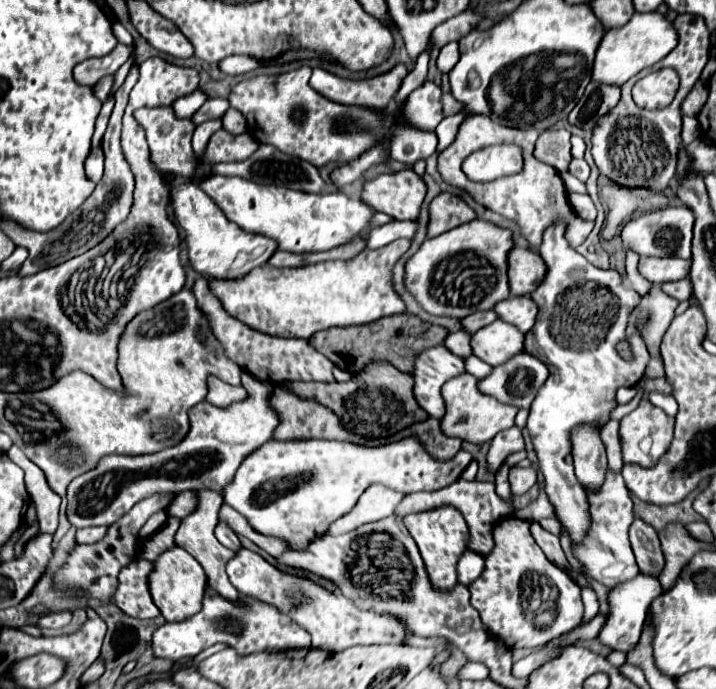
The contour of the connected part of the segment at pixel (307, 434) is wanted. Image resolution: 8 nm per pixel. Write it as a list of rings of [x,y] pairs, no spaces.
[[[285,385],[275,387],[271,405],[281,417],[275,439],[281,439],[281,441],[287,441],[287,439],[339,439],[339,441],[345,441],[351,437],[351,433],[339,423],[339,417],[329,407],[321,407],[321,403],[315,403],[315,399],[303,399],[303,397],[295,395],[293,391],[289,391]]]

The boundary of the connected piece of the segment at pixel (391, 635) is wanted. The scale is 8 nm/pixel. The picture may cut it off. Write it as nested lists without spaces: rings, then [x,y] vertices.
[[[239,549],[239,553],[227,563],[227,575],[243,597],[275,605],[281,613],[287,613],[295,623],[309,631],[315,649],[343,651],[355,645],[403,645],[405,639],[413,635],[411,631],[407,631],[407,627],[403,627],[403,623],[399,623],[399,619],[395,619],[395,615],[359,611],[343,595],[331,595],[325,591],[319,593],[317,589],[309,587],[303,579],[279,571],[275,565],[271,565],[261,555],[249,549]]]

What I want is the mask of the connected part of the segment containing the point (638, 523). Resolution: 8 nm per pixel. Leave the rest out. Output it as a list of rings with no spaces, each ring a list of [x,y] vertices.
[[[639,517],[633,521],[631,529],[629,529],[629,541],[639,565],[639,571],[645,575],[659,575],[659,571],[663,569],[663,551],[657,539],[657,531],[643,523]]]

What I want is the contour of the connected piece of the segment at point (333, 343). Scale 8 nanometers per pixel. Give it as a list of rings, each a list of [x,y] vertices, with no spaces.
[[[403,313],[403,315],[389,315],[375,323],[361,325],[361,327],[347,327],[347,329],[331,327],[331,329],[315,333],[309,341],[313,343],[317,351],[321,351],[327,359],[331,359],[337,367],[347,369],[351,373],[359,373],[369,361],[375,361],[375,359],[391,361],[395,367],[399,367],[399,371],[411,373],[417,355],[423,349],[441,345],[447,333],[449,331],[441,325],[429,325],[429,323],[423,323],[415,315]]]

